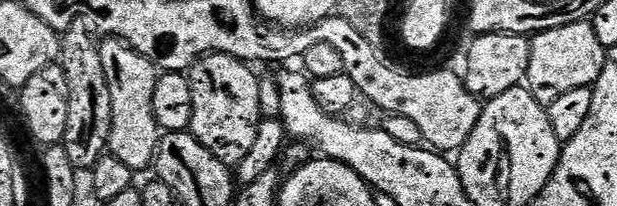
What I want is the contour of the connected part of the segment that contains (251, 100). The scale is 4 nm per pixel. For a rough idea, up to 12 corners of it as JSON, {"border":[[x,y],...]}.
{"border":[[224,53],[189,70],[189,132],[229,167],[253,151],[260,78]]}

